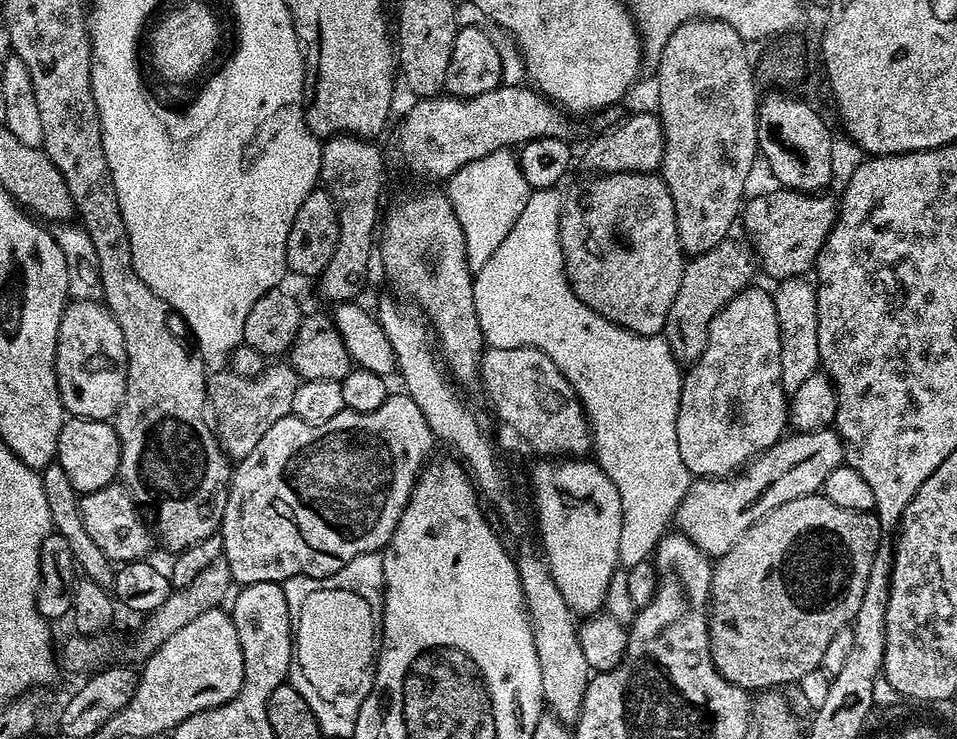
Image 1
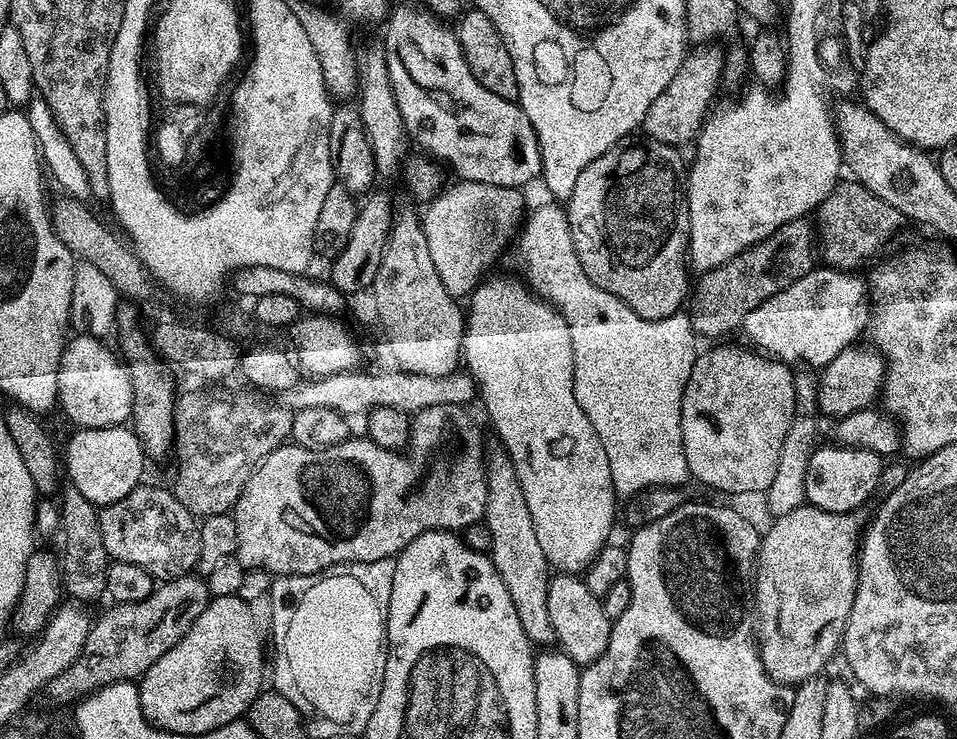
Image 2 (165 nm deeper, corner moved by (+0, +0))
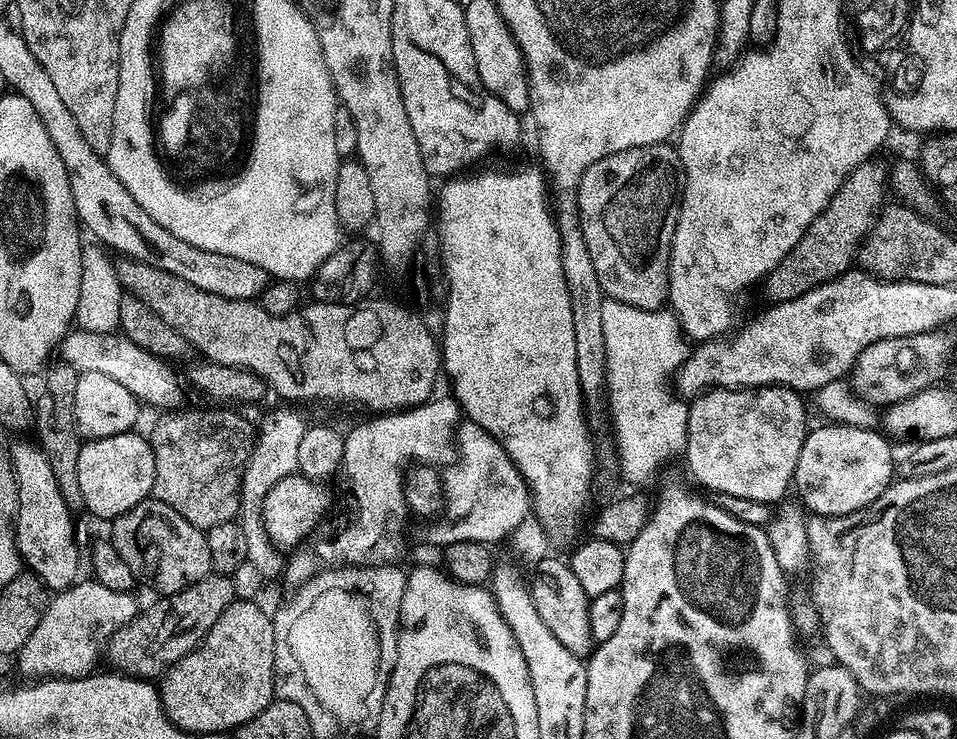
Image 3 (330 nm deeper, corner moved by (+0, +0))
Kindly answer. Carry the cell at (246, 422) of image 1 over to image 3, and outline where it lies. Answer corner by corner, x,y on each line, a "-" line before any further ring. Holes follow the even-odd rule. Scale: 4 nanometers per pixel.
222,406
216,411
192,412
189,416
164,414
150,431
154,454
152,496
166,502
170,510
178,510
186,522
201,530
237,519
244,465
254,443
253,425
251,428
236,410

